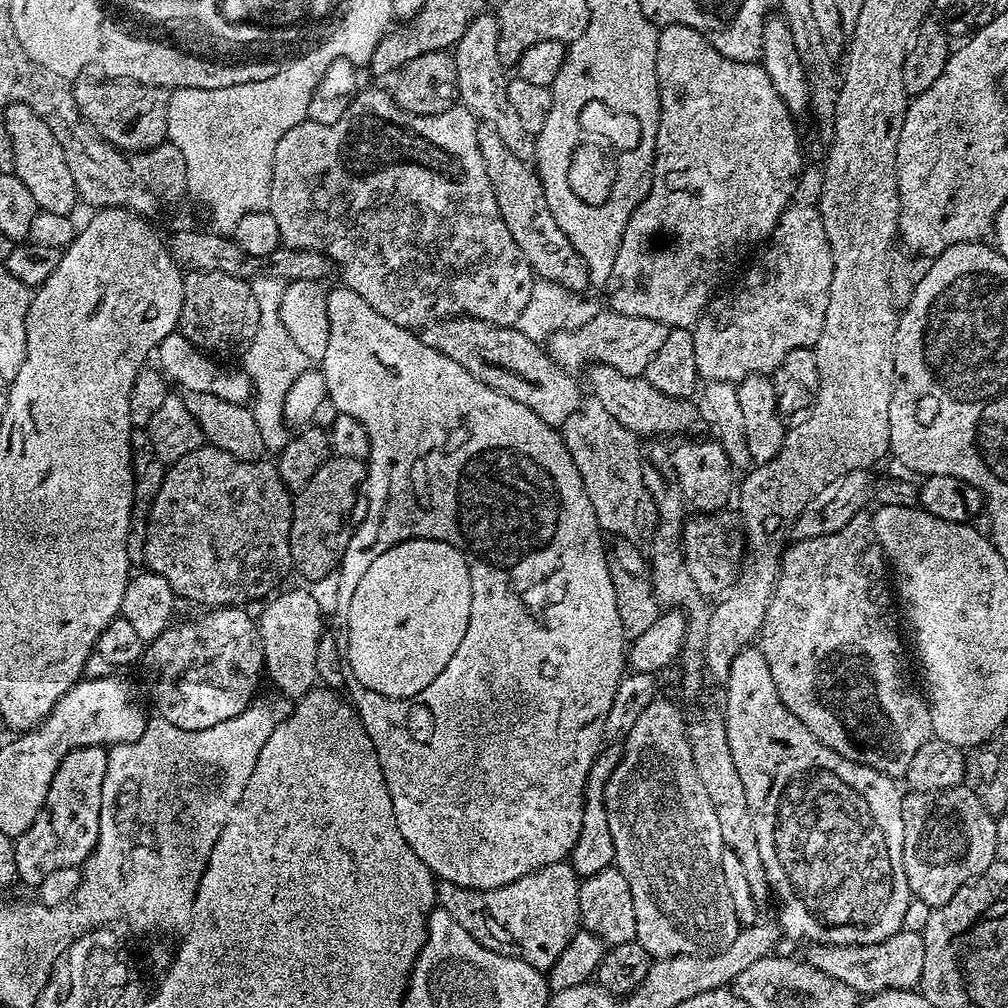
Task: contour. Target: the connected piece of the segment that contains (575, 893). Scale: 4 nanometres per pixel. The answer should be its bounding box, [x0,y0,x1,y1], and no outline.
[436,862,581,974]

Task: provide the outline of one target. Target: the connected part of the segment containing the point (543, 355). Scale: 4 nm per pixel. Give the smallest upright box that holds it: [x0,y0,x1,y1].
[422,314,582,426]

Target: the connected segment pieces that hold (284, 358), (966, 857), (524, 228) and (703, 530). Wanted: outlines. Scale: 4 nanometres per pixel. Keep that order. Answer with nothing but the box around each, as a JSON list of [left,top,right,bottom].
[[242,278,310,450],[902,786,996,909],[476,124,590,294],[683,510,746,598]]

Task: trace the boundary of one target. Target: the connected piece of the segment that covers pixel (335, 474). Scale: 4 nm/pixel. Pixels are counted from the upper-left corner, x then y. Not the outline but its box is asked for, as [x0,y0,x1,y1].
[290,455,368,582]

